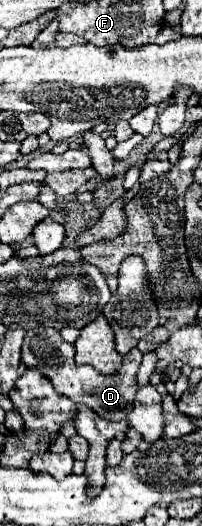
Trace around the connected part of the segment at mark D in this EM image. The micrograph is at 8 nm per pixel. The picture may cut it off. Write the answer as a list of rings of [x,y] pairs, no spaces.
[[[38,326],[34,330],[26,332],[24,344],[22,344],[22,362],[28,368],[36,368],[40,370],[40,374],[44,374],[44,378],[48,378],[54,386],[54,390],[58,394],[64,394],[68,398],[72,398],[76,404],[82,404],[90,410],[94,410],[100,418],[110,420],[110,422],[118,422],[124,420],[132,408],[138,384],[136,384],[136,374],[142,362],[142,352],[136,348],[132,350],[132,354],[128,354],[120,366],[120,370],[116,370],[114,374],[96,374],[94,376],[94,368],[92,366],[76,366],[74,362],[74,346],[70,346],[66,340],[62,340],[60,332],[56,332],[54,328],[44,328]]]

